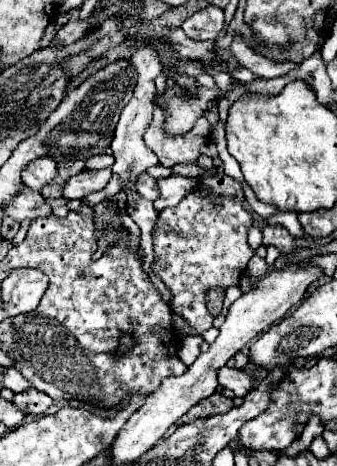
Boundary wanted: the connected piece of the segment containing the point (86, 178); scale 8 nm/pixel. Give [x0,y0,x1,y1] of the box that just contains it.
[63,168,111,200]

